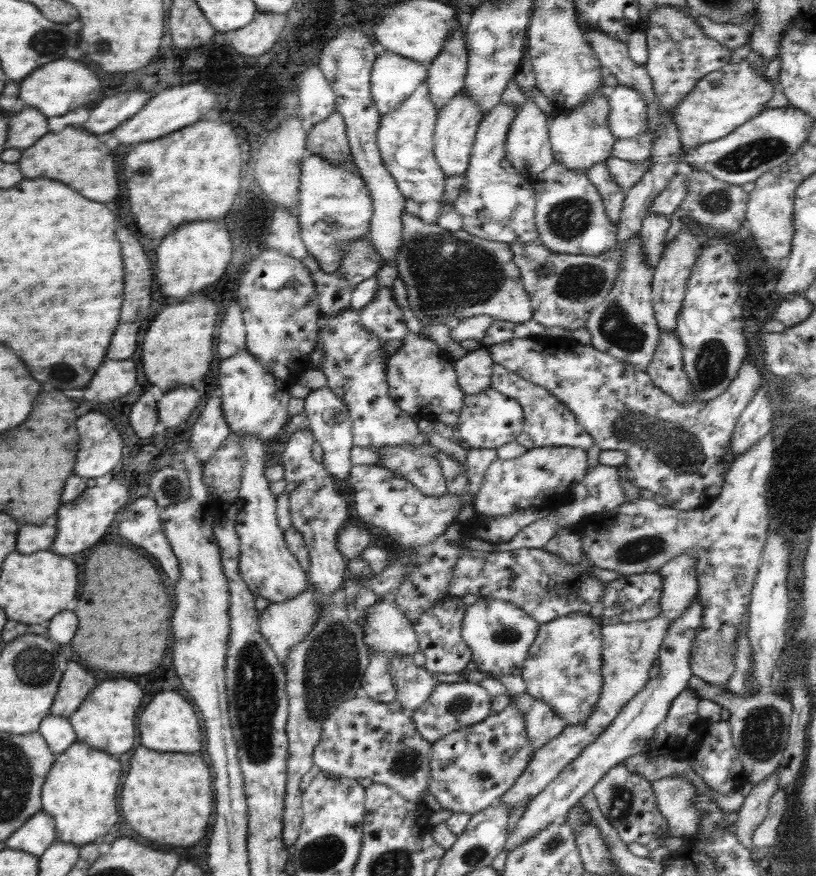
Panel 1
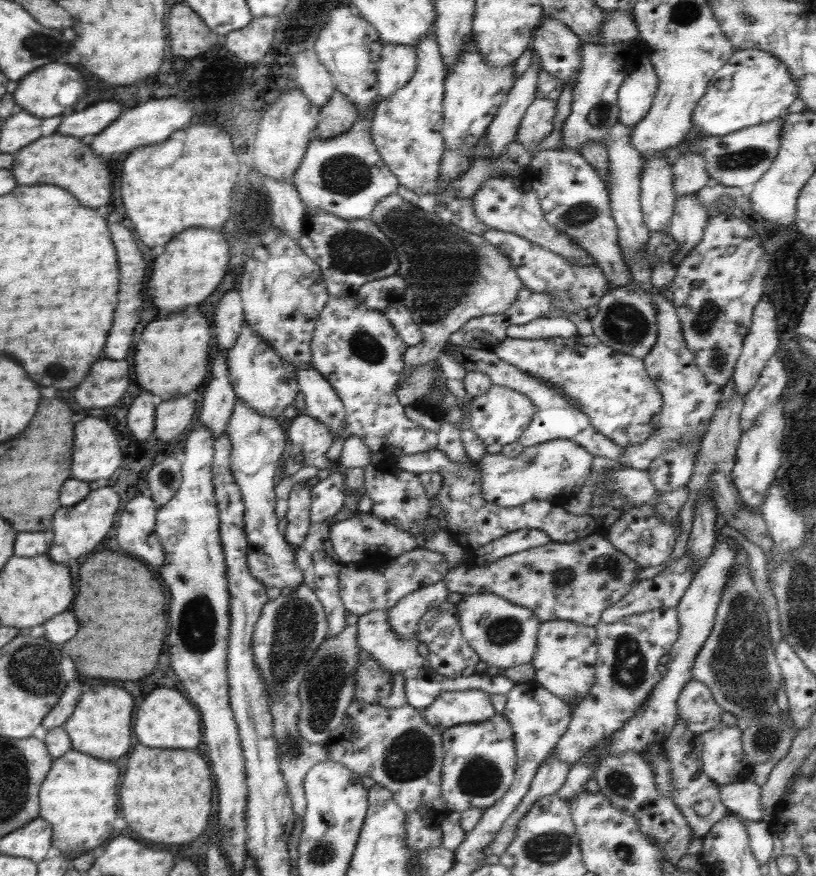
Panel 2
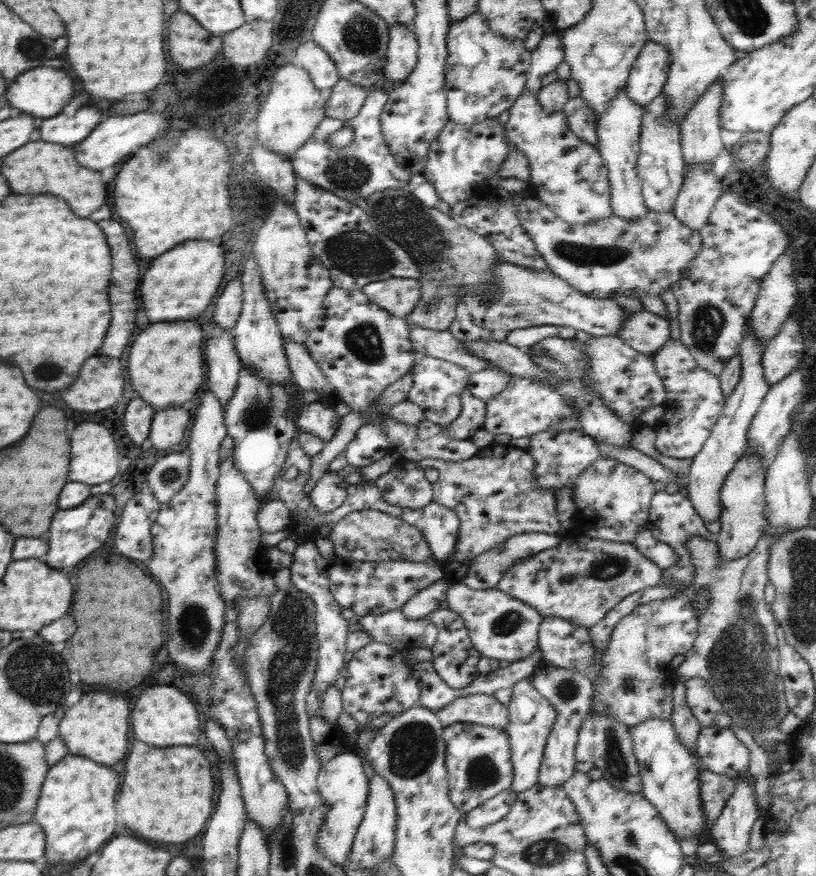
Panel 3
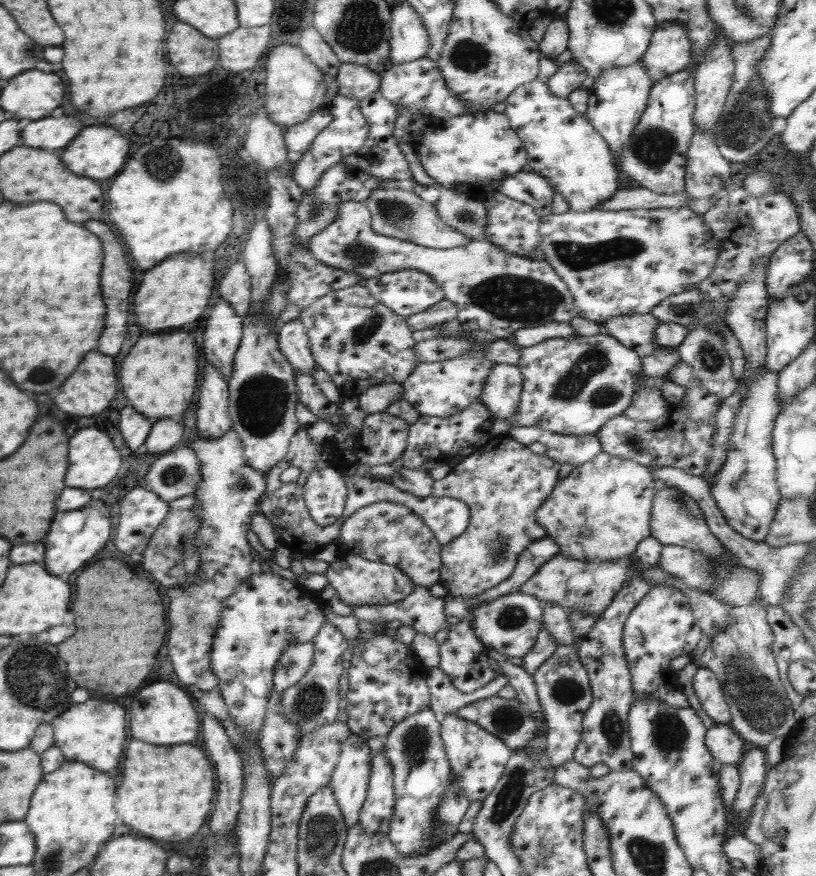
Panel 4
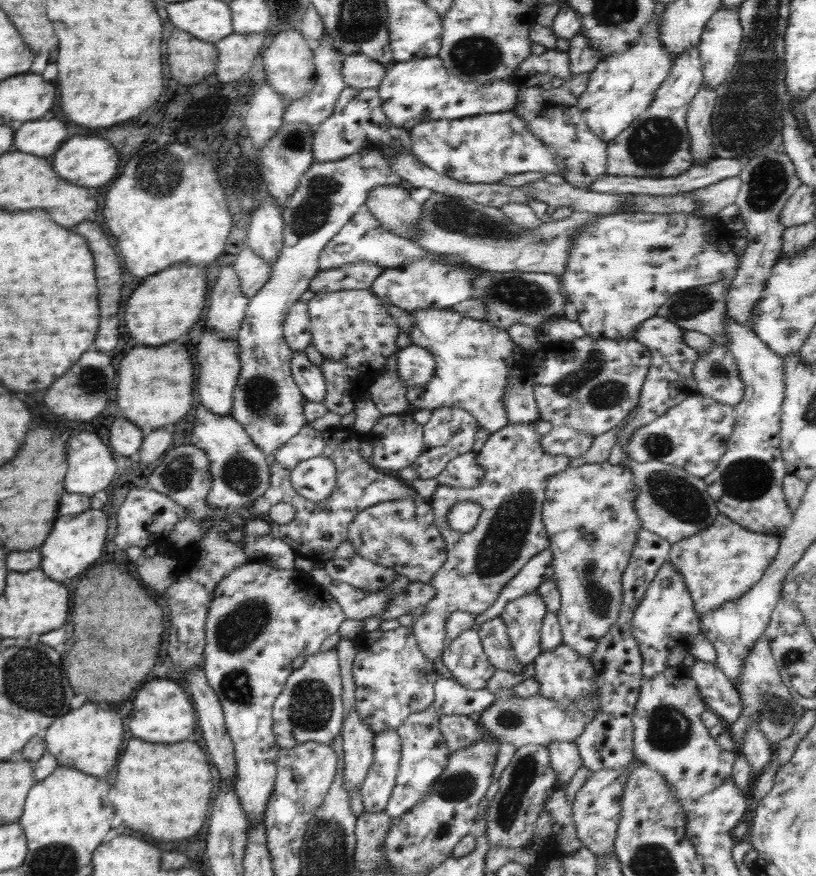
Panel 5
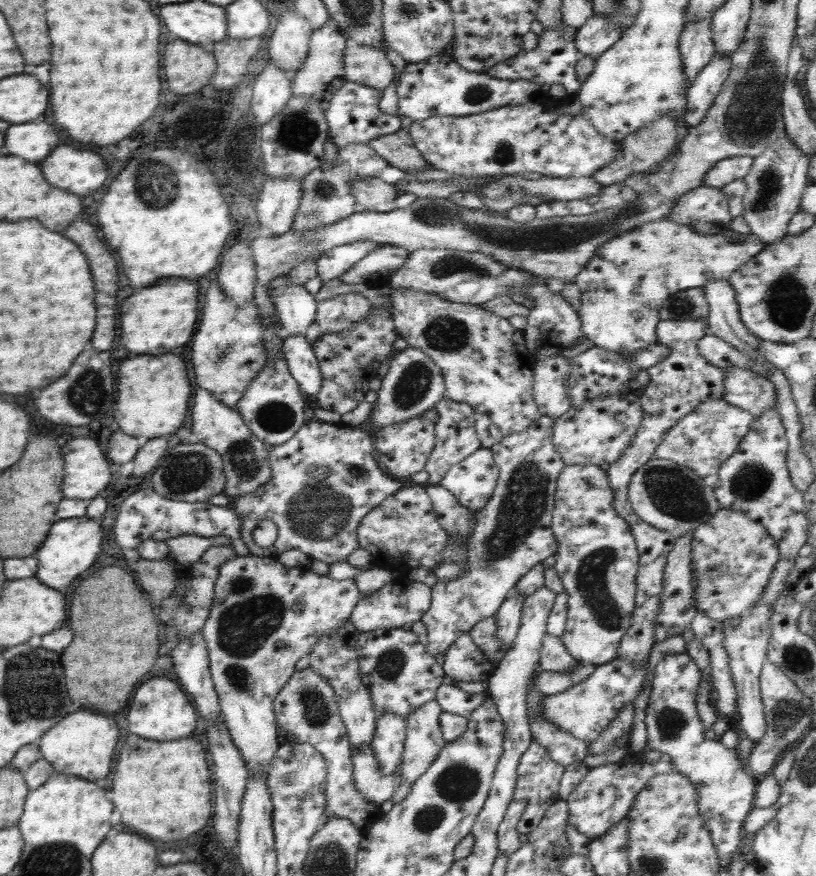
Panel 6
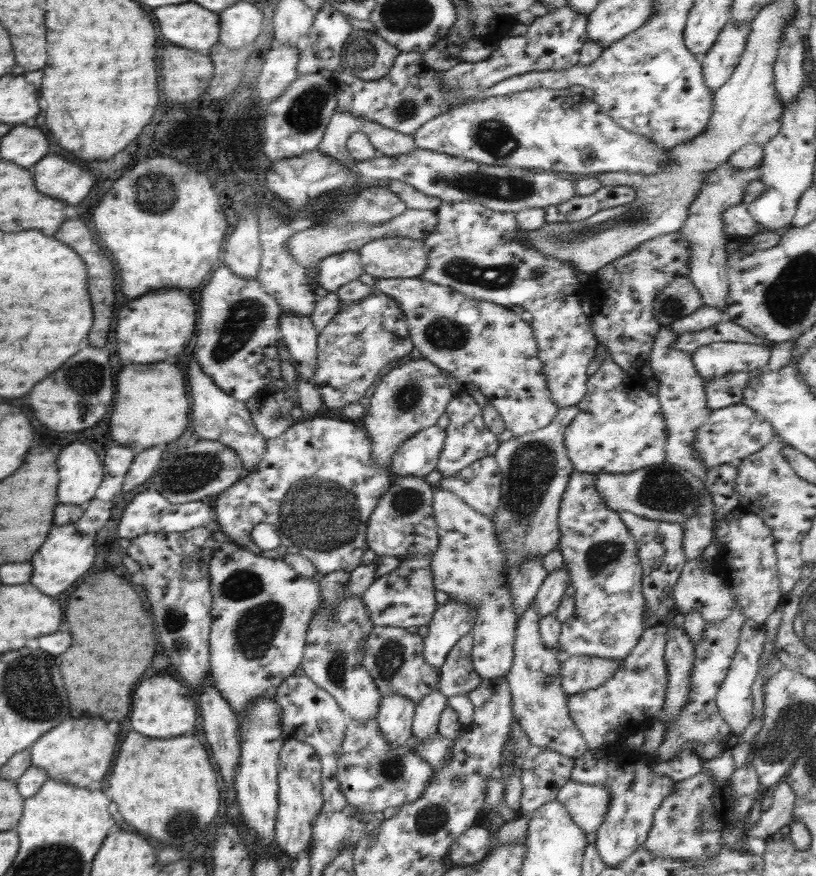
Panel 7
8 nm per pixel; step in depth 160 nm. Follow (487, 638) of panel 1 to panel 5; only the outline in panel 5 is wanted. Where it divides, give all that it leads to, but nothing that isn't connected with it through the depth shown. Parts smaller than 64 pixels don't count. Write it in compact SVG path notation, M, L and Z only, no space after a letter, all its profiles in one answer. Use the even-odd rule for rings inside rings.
M534 592L508 601L499 614L506 624L514 656L523 668L542 652L540 631L546 613L543 598Z

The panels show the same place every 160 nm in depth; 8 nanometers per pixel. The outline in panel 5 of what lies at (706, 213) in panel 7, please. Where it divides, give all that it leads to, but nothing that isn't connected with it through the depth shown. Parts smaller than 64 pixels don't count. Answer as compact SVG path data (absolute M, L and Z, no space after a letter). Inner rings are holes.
M725 313L727 344L734 355L740 378L744 383L744 396L734 405L736 426L728 440L728 448L718 466L704 478L707 492L720 513L737 522L750 532L781 537L792 524L793 512L784 499L783 479L786 463L782 457L781 404L784 398L784 361L747 326L738 324Z

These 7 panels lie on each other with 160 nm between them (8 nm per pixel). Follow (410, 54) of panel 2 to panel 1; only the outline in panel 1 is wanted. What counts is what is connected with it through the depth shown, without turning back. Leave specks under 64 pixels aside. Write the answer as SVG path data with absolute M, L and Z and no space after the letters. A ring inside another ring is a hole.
M380 49L371 72L374 106L384 116L397 108L427 78L428 65Z

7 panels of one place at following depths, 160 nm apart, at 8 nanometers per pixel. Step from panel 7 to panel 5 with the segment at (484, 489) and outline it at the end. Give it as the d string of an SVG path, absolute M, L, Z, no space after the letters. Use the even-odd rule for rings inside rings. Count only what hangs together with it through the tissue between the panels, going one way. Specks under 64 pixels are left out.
M474 451L456 456L447 463L435 480L439 484L446 484L460 490L478 486L484 478L484 469L476 463L476 458L478 454Z

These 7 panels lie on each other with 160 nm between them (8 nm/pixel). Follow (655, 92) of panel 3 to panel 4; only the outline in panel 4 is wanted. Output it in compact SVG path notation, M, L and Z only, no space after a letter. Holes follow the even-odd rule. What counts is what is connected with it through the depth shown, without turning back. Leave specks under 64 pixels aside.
M669 20L657 24L641 60L654 83L688 68L691 62L691 40L683 22Z

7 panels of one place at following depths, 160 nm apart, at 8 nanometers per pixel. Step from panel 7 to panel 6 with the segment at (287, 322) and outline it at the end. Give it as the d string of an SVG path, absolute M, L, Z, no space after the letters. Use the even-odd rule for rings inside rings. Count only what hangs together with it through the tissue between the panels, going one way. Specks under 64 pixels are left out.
M283 335L283 355L292 378L296 379L300 390L308 396L316 396L322 384L321 370L315 357L313 344L305 335Z

